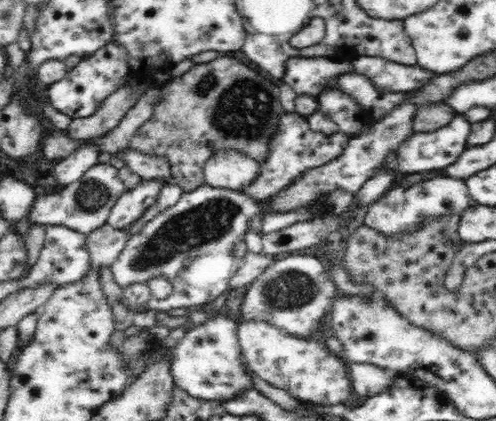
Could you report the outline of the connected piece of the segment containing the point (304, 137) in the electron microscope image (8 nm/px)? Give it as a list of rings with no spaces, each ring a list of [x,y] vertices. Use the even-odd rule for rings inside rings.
[[[294,112],[283,113],[280,116],[277,134],[269,144],[269,152],[262,160],[261,170],[248,188],[243,192],[252,199],[267,207],[276,196],[288,188],[293,180],[299,179],[308,169],[324,166],[338,158],[344,152],[346,144],[352,136],[342,132],[325,135],[310,129],[308,118]]]

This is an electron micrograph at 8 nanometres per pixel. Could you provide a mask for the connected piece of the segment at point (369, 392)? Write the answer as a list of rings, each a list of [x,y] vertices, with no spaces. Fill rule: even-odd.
[[[349,363],[351,384],[354,392],[360,396],[370,398],[394,381],[394,373],[386,372],[370,363]]]

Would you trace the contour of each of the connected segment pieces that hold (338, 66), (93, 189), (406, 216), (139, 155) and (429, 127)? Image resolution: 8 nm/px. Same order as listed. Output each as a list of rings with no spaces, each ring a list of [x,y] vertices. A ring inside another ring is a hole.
[[[290,58],[285,65],[283,83],[288,84],[298,95],[308,95],[316,98],[323,92],[329,79],[340,77],[344,74],[354,73],[355,69],[350,61],[333,62],[326,58]]]
[[[109,162],[98,163],[89,168],[80,180],[68,184],[61,192],[38,196],[30,207],[29,222],[34,225],[62,225],[87,235],[106,224],[112,207],[126,192],[126,186],[120,180],[118,169]]]
[[[440,174],[436,178],[422,181],[416,185],[394,185],[391,187],[380,199],[368,207],[363,224],[386,237],[392,235],[399,237],[402,233],[413,231],[416,227],[419,229],[426,219],[450,213],[462,215],[470,204],[474,203],[464,180],[456,180]]]
[[[129,147],[116,152],[114,155],[122,158],[126,166],[143,179],[163,179],[167,181],[171,179],[170,163],[168,163],[166,157],[150,156]]]
[[[444,102],[420,105],[417,109],[412,118],[414,133],[439,131],[450,124],[457,114],[451,106]]]

